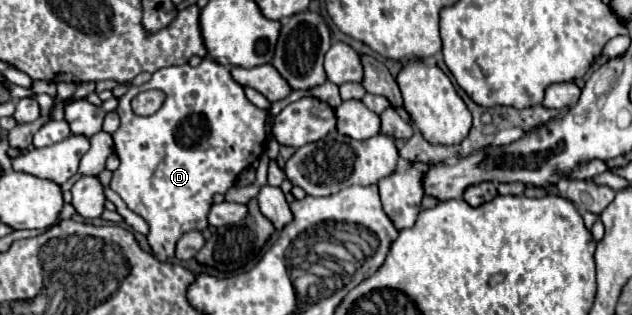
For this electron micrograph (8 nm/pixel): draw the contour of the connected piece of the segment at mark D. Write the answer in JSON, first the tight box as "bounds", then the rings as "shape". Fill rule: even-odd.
{"bounds":[111,58,267,260],"shape":[[[205,58],[199,66],[171,66],[161,68],[151,76],[149,82],[141,86],[131,86],[127,94],[119,100],[117,114],[121,118],[121,126],[113,136],[115,152],[121,160],[121,166],[113,172],[111,190],[115,190],[129,210],[143,216],[151,228],[147,240],[153,248],[153,254],[159,260],[173,260],[175,258],[175,244],[177,240],[189,230],[203,230],[207,228],[207,212],[213,204],[213,194],[225,194],[237,180],[239,172],[251,166],[265,150],[265,120],[267,110],[253,106],[243,86],[237,84],[223,64],[215,62],[213,58]],[[159,88],[165,92],[163,106],[151,116],[139,116],[131,110],[131,100],[143,90]]]}

